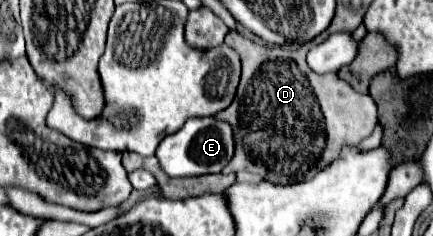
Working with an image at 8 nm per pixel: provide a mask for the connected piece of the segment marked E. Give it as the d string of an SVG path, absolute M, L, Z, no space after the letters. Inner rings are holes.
M214 117L204 119L188 119L186 125L164 137L158 145L158 163L168 177L196 177L208 173L220 173L234 153L232 129L228 123L216 121Z

